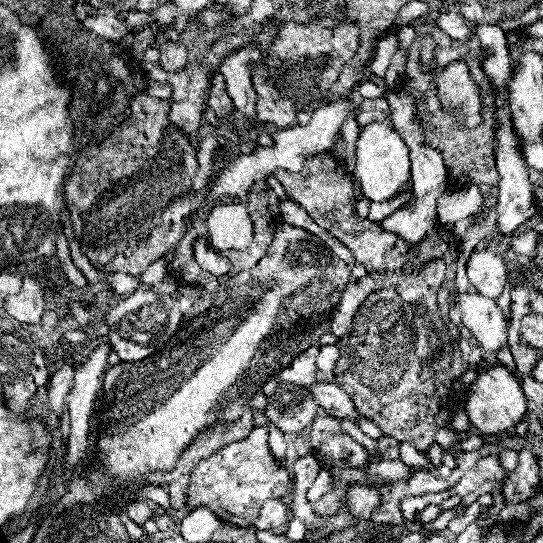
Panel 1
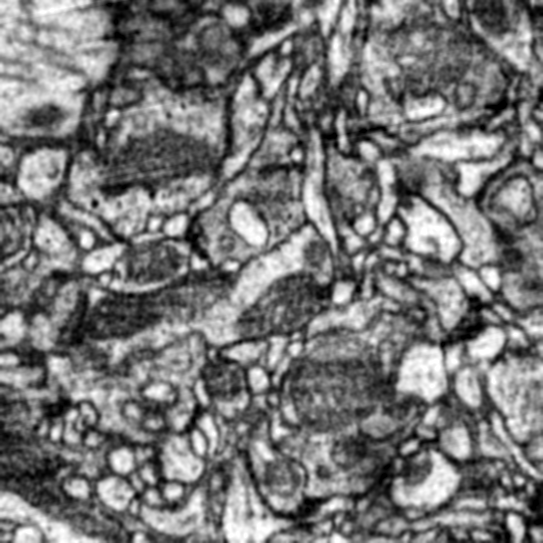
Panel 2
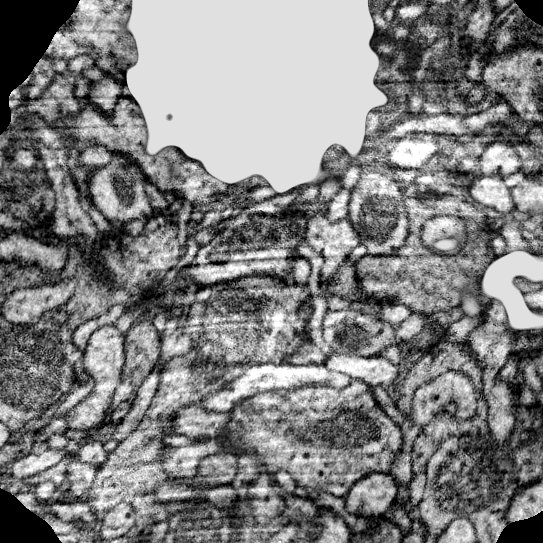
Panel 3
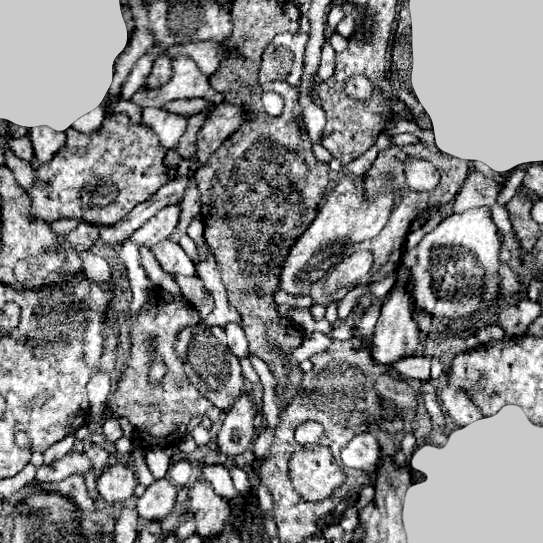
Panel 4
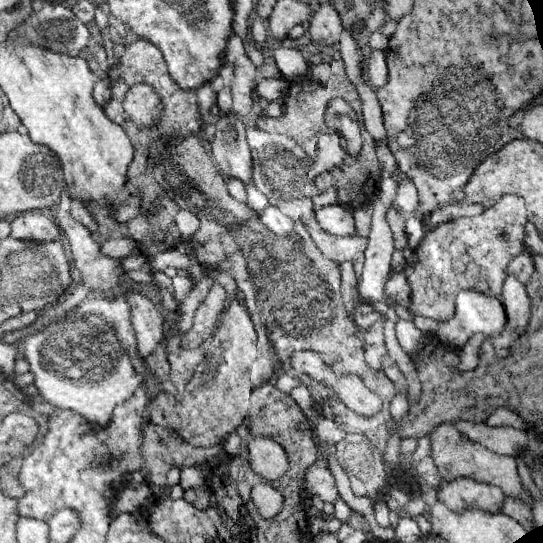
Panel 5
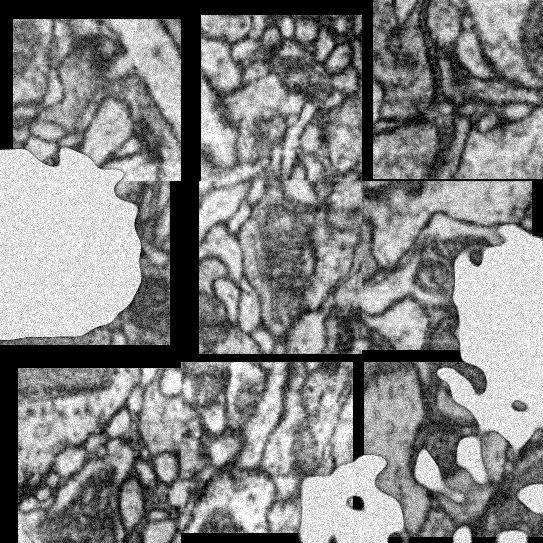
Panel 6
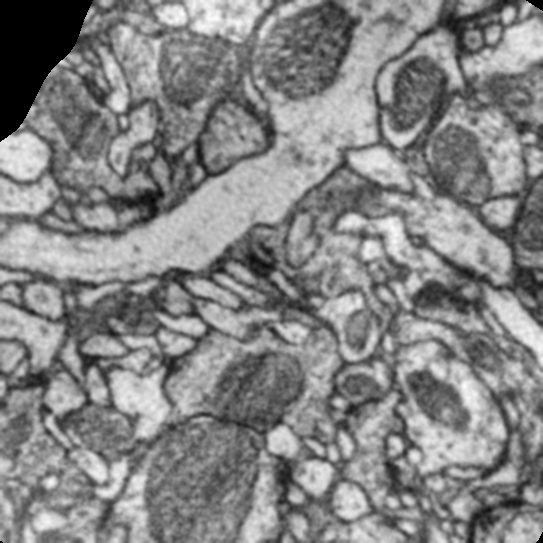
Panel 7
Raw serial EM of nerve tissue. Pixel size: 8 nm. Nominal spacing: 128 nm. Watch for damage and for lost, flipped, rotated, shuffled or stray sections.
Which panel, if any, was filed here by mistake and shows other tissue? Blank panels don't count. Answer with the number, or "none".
none

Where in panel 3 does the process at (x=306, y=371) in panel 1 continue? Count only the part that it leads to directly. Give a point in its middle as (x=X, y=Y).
(x=334, y=240)

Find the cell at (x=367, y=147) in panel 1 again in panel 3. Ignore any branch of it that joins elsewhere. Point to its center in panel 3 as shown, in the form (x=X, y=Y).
(x=117, y=192)

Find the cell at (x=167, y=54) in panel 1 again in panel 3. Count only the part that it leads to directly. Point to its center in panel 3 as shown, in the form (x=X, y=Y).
(x=193, y=421)

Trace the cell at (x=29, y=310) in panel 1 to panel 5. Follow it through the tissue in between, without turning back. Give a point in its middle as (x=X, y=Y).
(x=517, y=304)

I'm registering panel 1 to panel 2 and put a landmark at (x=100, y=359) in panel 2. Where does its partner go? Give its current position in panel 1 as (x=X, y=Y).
(x=152, y=439)

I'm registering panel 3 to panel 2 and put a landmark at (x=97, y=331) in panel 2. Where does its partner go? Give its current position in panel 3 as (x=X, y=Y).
(x=449, y=314)

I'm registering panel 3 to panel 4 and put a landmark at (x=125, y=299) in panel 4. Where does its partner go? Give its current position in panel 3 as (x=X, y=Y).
(x=405, y=323)

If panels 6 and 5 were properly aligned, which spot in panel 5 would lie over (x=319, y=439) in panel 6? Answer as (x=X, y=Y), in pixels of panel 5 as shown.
(x=150, y=159)

